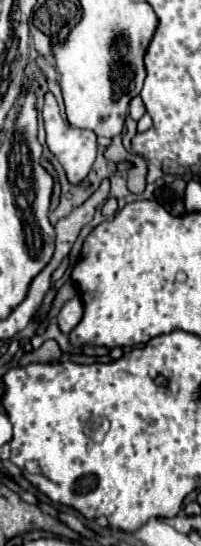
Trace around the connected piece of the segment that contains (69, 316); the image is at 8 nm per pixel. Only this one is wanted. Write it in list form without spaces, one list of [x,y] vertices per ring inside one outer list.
[[[74,296],[72,300],[68,300],[64,304],[64,308],[58,314],[58,326],[60,326],[60,330],[64,334],[70,334],[78,326],[78,322],[82,320],[82,316],[84,316],[82,300],[80,300],[80,296]]]

